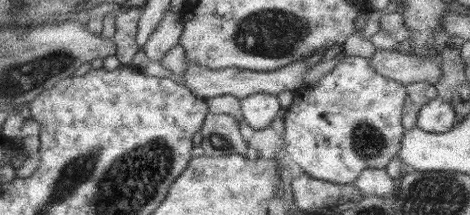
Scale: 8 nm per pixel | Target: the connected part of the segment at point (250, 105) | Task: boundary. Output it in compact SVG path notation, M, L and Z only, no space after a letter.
M256 93L240 99L243 120L253 130L267 128L281 106L276 95Z

